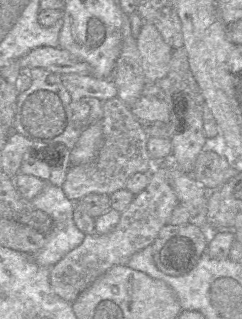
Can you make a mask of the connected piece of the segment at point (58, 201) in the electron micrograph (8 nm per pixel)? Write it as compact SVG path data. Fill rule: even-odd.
M49 182L45 183L43 190L30 202L53 221L51 231L45 235L45 245L39 252L30 256L39 266L51 268L85 238L85 234L73 221L76 202L69 200L61 187Z

